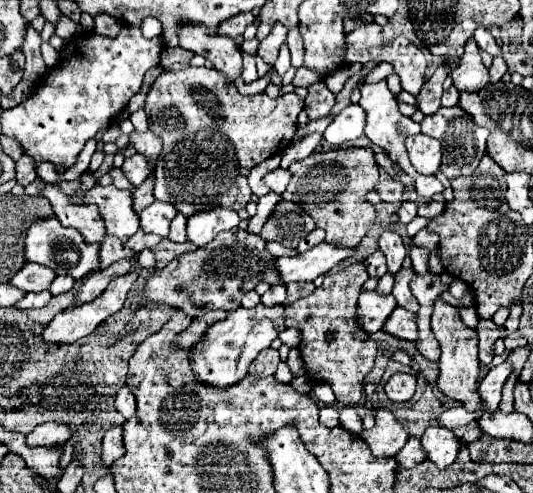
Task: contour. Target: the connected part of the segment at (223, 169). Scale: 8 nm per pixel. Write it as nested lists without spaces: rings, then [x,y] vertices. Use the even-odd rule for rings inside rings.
[[[185,67],[179,73],[179,77],[173,71],[161,73],[145,101],[149,129],[163,141],[163,151],[155,167],[155,199],[171,203],[185,217],[191,217],[197,211],[209,211],[209,207],[239,211],[251,201],[251,189],[247,185],[249,169],[291,145],[293,135],[297,133],[297,115],[303,109],[303,99],[295,93],[279,95],[277,99],[269,99],[265,93],[241,95],[235,83],[229,83],[217,69],[205,73]]]

